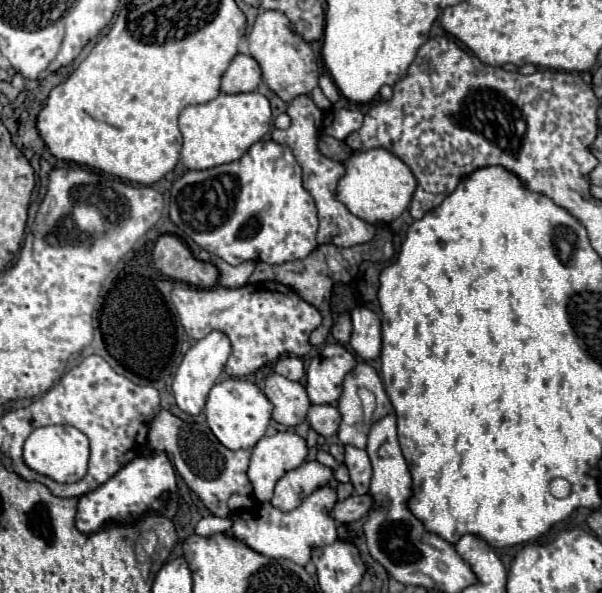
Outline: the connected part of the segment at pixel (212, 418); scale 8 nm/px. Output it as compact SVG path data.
M226 378L210 390L204 414L210 430L226 448L230 450L252 448L268 428L268 422L272 418L272 402L256 384L238 378Z

